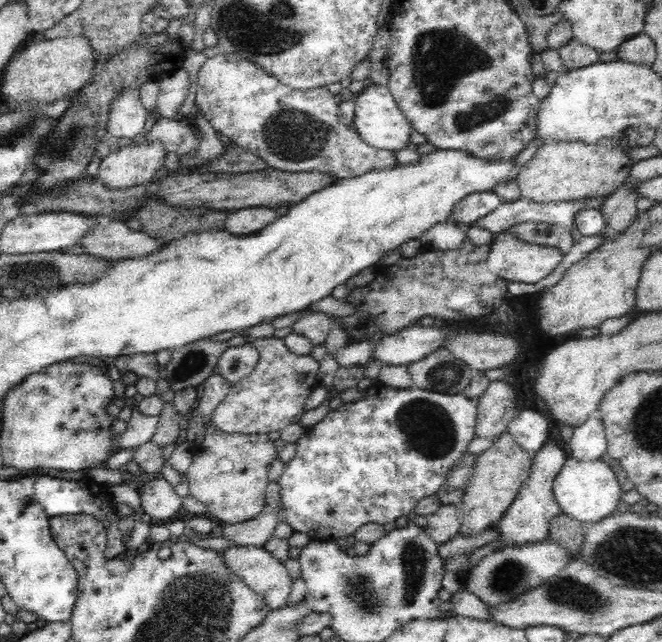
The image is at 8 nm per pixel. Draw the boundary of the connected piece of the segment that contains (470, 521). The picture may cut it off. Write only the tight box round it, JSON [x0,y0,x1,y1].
[460,430,533,537]

